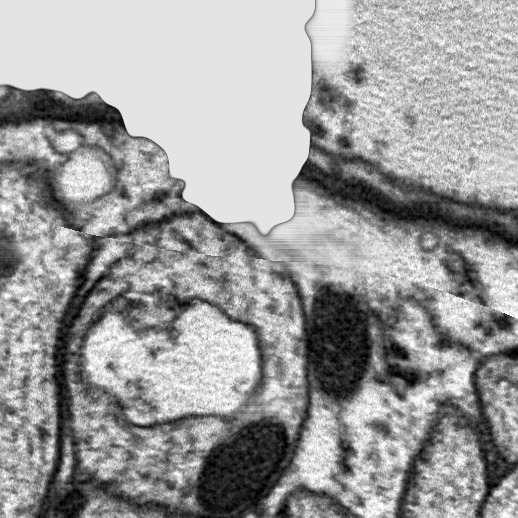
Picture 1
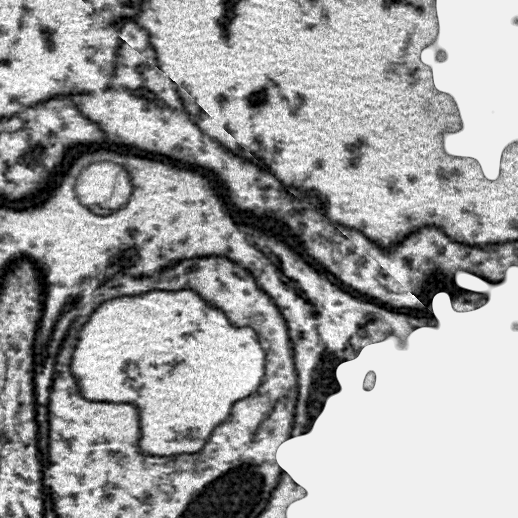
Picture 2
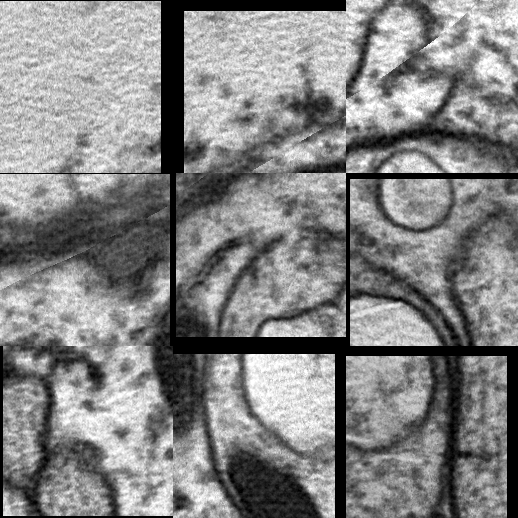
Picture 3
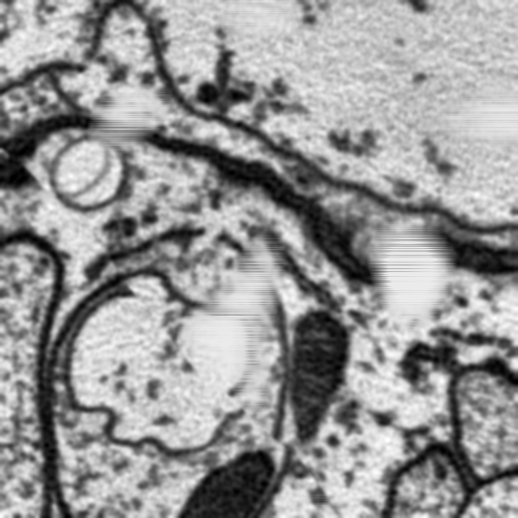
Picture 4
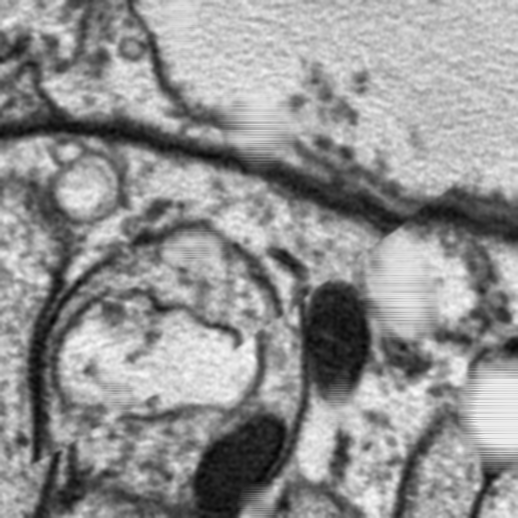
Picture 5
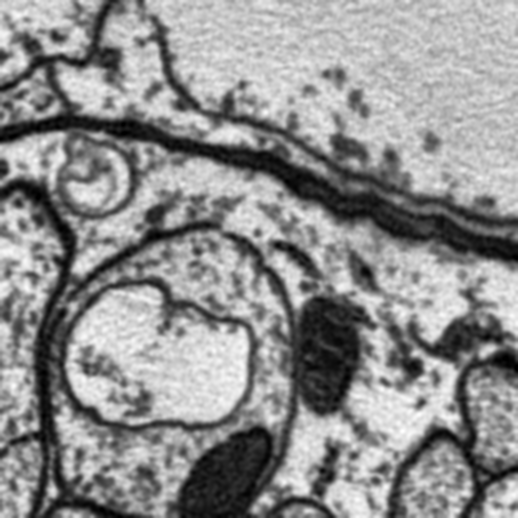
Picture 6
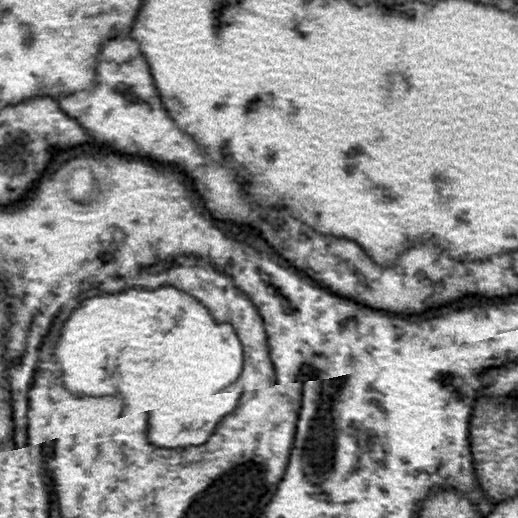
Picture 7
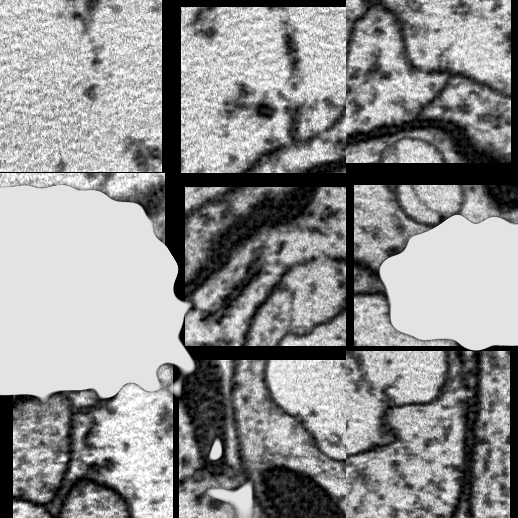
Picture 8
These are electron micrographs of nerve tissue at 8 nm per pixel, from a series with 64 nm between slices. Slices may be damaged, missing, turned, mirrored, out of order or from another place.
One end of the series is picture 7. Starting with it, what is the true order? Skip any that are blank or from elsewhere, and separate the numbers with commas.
7, 2, 8, 4, 3, 6, 5, 1

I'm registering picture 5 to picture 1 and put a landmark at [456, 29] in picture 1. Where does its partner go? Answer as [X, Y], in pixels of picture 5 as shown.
[458, 39]

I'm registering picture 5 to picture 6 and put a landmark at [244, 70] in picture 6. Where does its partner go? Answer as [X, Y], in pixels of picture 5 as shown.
[234, 77]

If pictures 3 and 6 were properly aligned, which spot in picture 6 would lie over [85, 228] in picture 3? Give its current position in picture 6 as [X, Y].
[439, 234]

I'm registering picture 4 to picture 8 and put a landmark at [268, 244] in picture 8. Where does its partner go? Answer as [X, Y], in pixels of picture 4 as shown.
[253, 222]

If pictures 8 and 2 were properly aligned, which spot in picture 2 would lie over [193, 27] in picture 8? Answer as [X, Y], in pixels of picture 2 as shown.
[325, 14]

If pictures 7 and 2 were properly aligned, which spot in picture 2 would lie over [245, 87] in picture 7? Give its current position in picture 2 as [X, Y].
[252, 79]

